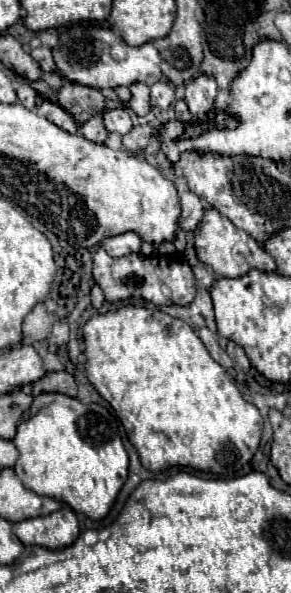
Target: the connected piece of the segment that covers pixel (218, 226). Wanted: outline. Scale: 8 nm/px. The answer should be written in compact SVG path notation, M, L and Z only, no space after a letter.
M213 208L205 210L205 216L201 218L201 224L195 232L195 252L197 252L199 262L203 262L205 266L211 266L215 270L217 278L221 278L221 276L237 278L237 276L243 276L245 272L249 272L253 266L259 270L265 270L265 272L275 272L273 258L257 244L257 240L253 240L247 232L235 228L227 216L219 214Z

